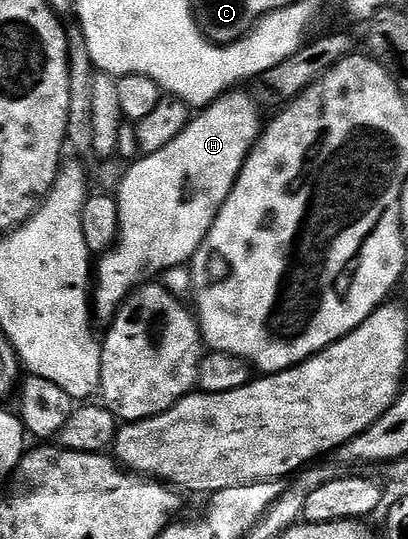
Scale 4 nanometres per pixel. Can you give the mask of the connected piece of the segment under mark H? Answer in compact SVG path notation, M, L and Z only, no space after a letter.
M231 90L225 92L223 96L219 96L213 104L207 104L191 119L190 125L180 134L176 134L176 138L172 138L172 142L168 142L168 146L164 146L164 150L156 150L155 152L147 152L141 158L135 159L129 165L130 168L121 173L120 179L116 187L116 199L118 201L118 214L120 216L120 226L118 227L118 240L109 252L101 253L99 262L96 264L96 283L92 288L92 312L95 317L98 316L103 322L113 320L118 308L123 300L130 295L136 288L141 288L143 284L158 278L161 272L166 272L169 268L178 268L189 265L193 261L194 256L198 252L198 247L204 242L204 238L208 234L208 230L212 230L212 226L216 222L216 218L220 214L220 210L224 206L224 202L228 198L228 194L232 194L232 186L236 186L236 178L240 174L240 170L244 166L244 162L248 158L248 154L254 149L254 144L258 141L258 137L262 135L264 127L264 119L258 113L258 104L249 96L248 93L242 92L246 90Z

